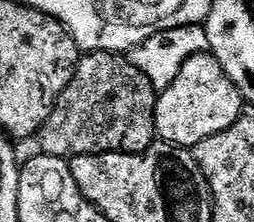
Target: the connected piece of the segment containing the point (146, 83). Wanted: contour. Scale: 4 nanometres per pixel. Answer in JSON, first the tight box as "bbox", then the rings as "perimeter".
{"bbox":[39,50,158,160],"perimeter":[[[102,50],[89,52],[82,57],[73,73],[71,84],[59,96],[51,116],[40,128],[39,135],[43,144],[43,154],[56,158],[72,160],[88,154],[142,154],[149,149],[157,138],[155,128],[155,108],[158,91],[153,81],[134,66],[128,57],[119,54],[108,54]]]}

